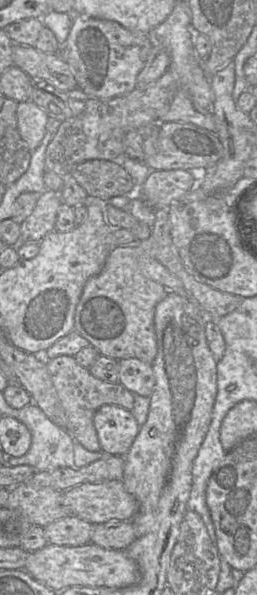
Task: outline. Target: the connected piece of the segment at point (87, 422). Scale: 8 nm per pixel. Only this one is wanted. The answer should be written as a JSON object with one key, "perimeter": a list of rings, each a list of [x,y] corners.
{"perimeter":[[[62,355],[51,359],[47,363],[47,369],[67,417],[65,430],[88,451],[101,451],[102,448],[94,426],[95,412],[106,404],[119,405],[132,411],[134,407],[133,393],[120,382],[109,383],[96,378],[89,369],[78,364],[74,356]]]}

